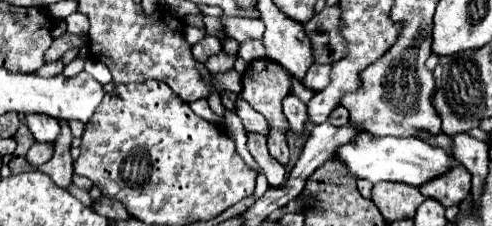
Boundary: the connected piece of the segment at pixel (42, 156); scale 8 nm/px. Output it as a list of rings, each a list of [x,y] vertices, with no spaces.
[[[36,142],[36,144],[32,144],[32,148],[28,150],[28,154],[26,154],[26,160],[32,164],[32,166],[40,166],[40,164],[44,164],[44,162],[48,162],[50,158],[52,158],[52,154],[54,154],[54,148],[48,144],[48,142]]]

